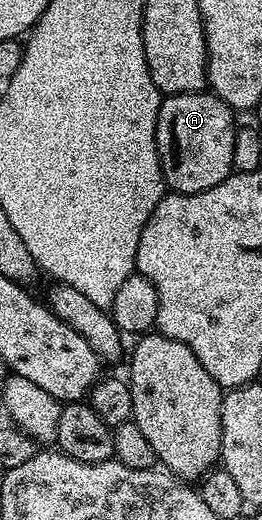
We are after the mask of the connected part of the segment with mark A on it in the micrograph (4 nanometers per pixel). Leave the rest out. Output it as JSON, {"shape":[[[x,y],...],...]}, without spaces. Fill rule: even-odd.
{"shape":[[[209,90],[176,94],[163,99],[156,118],[156,146],[162,163],[162,177],[166,179],[169,191],[196,194],[204,190],[212,190],[212,186],[220,186],[224,178],[231,176],[234,172],[232,146],[236,146],[234,116],[236,116],[235,109],[229,108],[219,96]]]}

